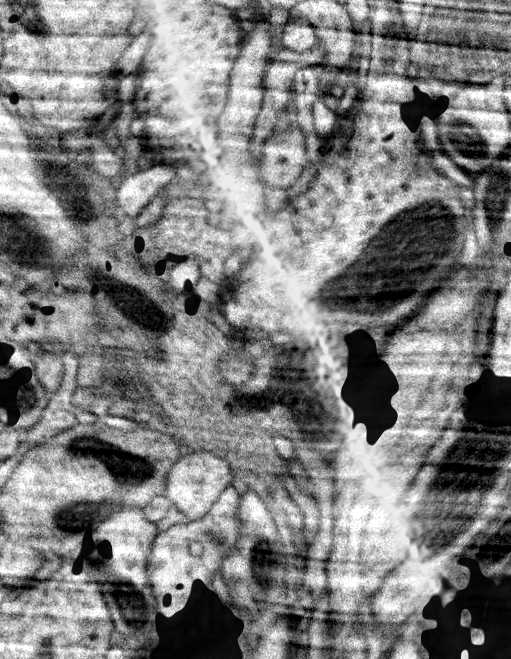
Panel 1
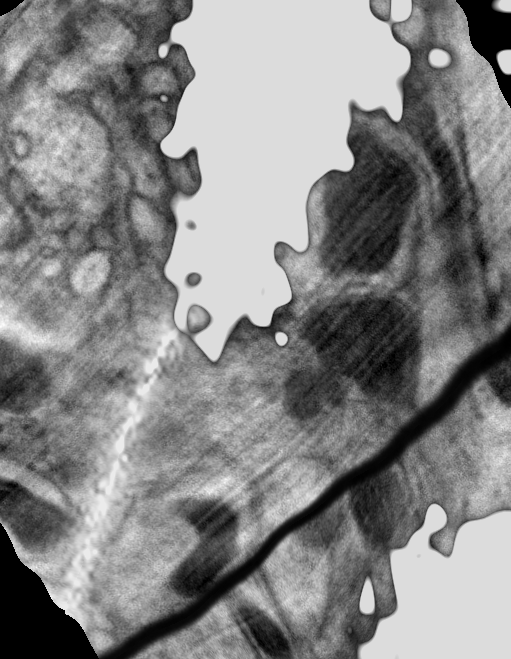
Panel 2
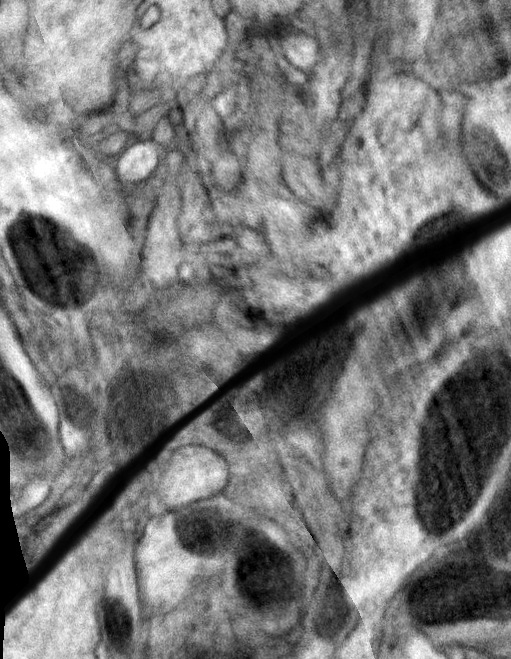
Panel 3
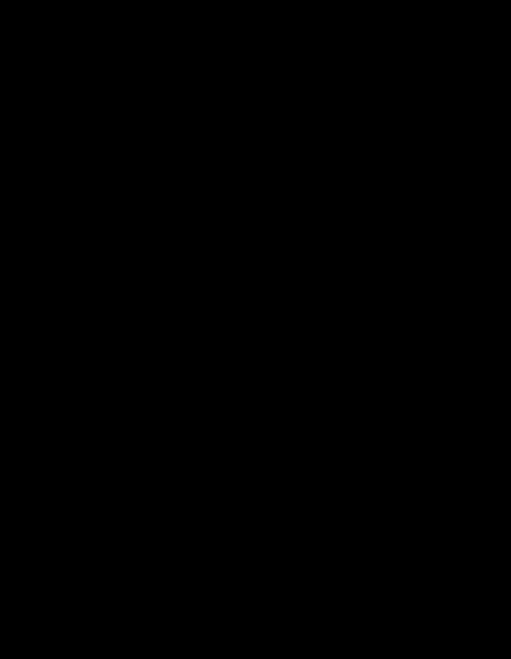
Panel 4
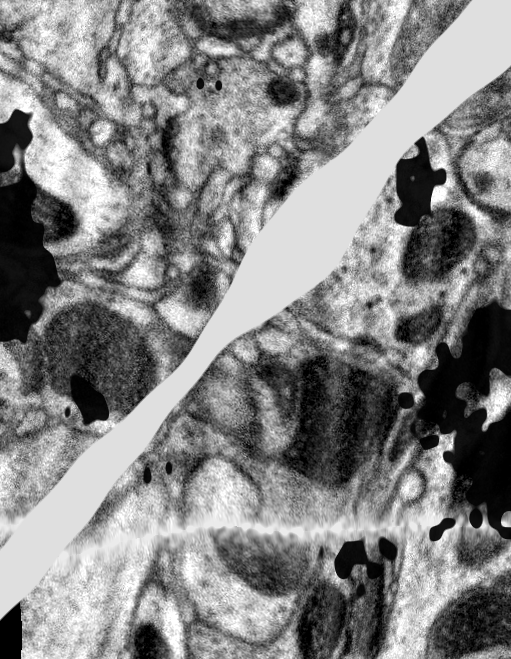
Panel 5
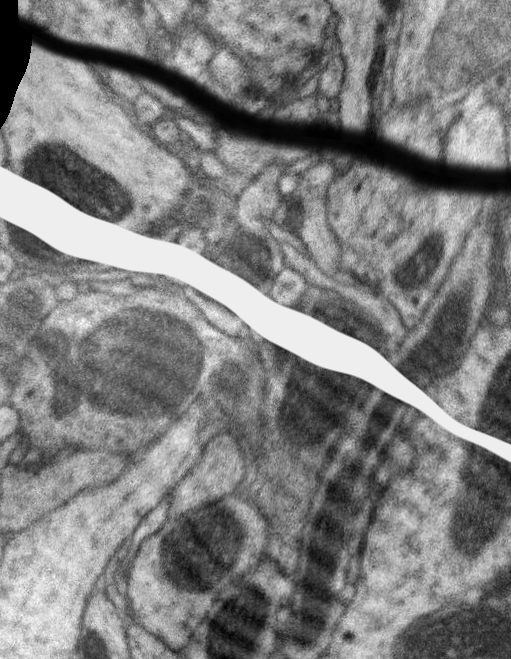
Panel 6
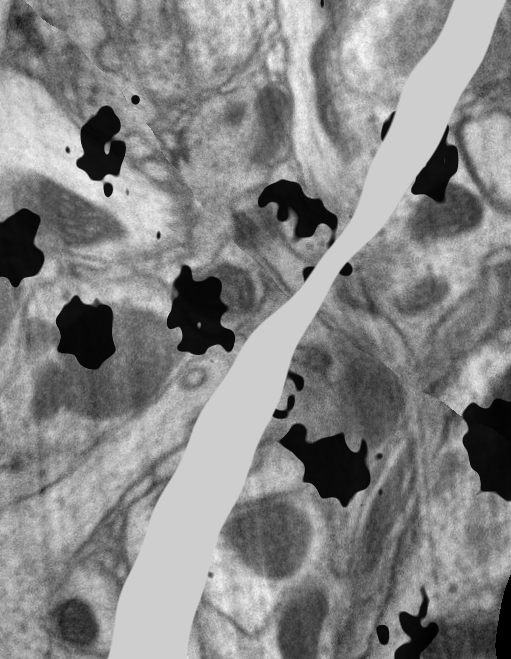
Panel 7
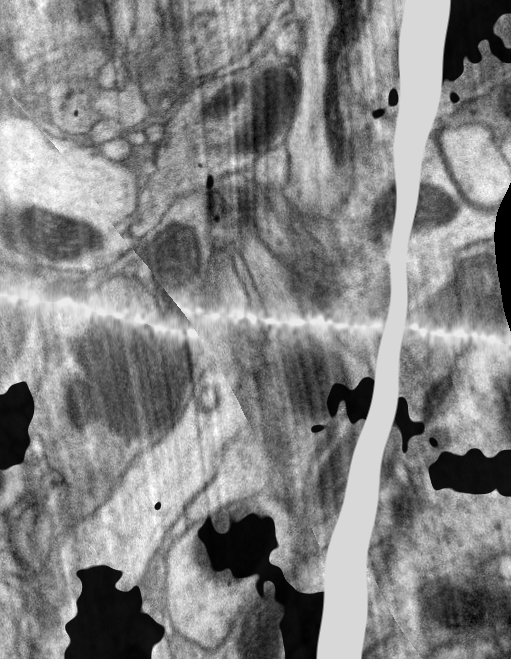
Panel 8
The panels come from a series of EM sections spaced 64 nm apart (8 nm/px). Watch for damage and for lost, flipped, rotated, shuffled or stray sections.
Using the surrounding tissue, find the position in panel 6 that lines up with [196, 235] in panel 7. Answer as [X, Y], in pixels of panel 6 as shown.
[210, 199]

